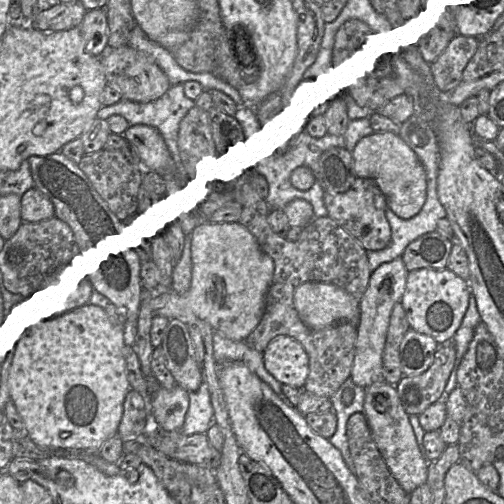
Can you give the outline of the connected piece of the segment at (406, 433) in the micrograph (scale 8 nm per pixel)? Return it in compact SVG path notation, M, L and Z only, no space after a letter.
M377 382L365 388L364 411L372 437L394 478L409 495L427 482L428 461L422 456L409 417L397 393L396 386Z

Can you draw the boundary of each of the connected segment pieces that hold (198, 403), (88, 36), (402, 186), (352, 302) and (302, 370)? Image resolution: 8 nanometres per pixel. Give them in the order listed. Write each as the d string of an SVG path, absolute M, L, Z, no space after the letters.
M205 383L198 390L189 392L189 408L180 429L184 435L205 433L214 422L214 410L210 393Z
M104 9L86 11L79 30L85 40L88 54L101 58L108 48L109 23Z
M375 132L357 142L351 152L356 177L376 183L389 207L398 217L410 219L422 208L426 199L426 172L415 152L393 132Z
M305 282L295 289L293 302L300 319L311 328L321 329L340 322L358 326L360 301L334 284Z
M278 335L263 352L266 370L281 384L303 389L309 373L308 355L296 339Z

